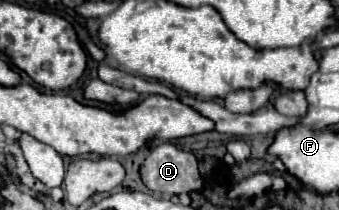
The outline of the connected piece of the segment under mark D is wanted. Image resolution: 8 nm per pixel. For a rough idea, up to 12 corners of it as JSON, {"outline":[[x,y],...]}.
{"outline":[[170,142],[148,154],[140,174],[152,192],[202,188],[194,154]]}

